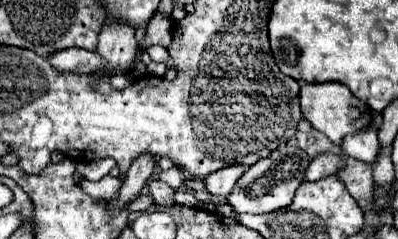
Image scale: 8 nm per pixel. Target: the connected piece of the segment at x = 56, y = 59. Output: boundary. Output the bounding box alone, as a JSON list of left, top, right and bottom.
[48,48,102,74]

